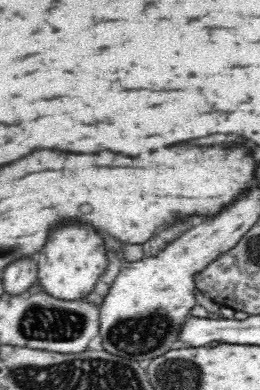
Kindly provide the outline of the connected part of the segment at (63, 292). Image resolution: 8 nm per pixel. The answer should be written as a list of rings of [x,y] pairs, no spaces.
[[[66,220],[54,226],[48,236],[50,238],[44,242],[44,248],[40,248],[40,254],[34,254],[44,290],[60,300],[76,300],[88,296],[88,292],[94,290],[96,280],[104,274],[108,264],[104,238],[100,236],[100,232],[88,222]]]

